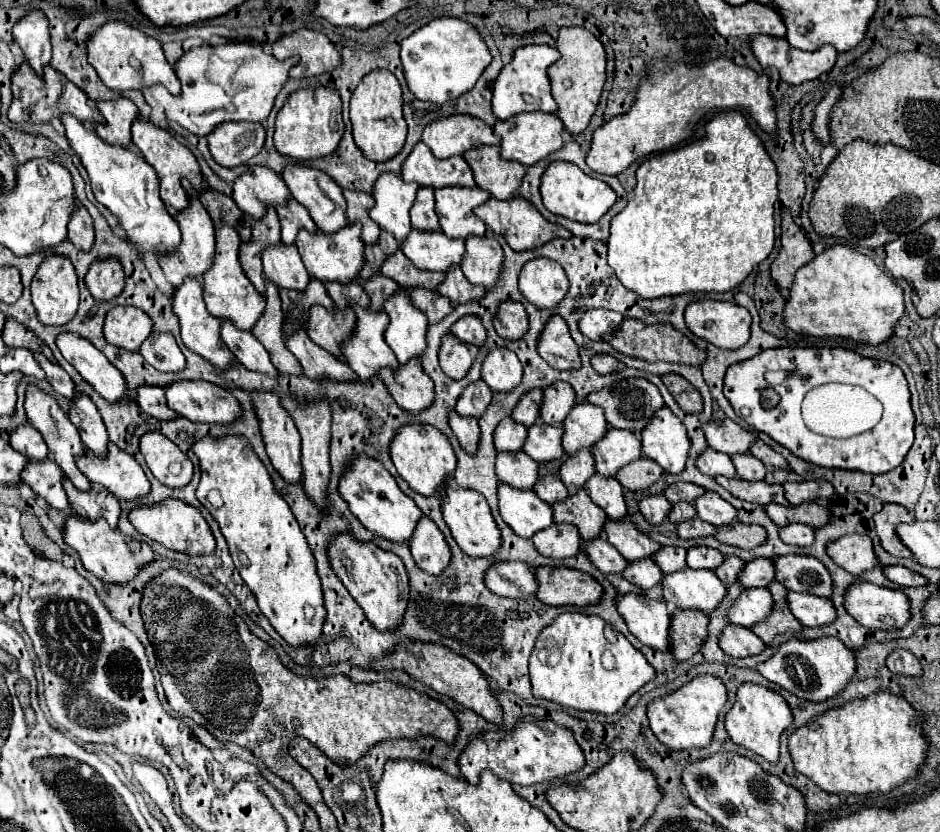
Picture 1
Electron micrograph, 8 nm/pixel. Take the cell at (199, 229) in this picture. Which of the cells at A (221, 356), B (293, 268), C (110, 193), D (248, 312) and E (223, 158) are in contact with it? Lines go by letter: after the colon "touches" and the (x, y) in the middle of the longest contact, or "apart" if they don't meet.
A: touches (185, 277)
B: apart
C: touches (180, 236)
D: touches (214, 251)
E: apart

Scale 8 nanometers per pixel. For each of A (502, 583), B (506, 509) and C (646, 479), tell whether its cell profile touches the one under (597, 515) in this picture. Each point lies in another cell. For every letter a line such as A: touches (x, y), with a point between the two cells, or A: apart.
A: apart
B: touches (552, 514)
C: apart

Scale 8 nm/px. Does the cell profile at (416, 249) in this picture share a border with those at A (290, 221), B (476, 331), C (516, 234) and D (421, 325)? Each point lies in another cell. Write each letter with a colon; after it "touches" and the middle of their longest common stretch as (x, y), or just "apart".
A: apart
B: apart
C: apart
D: apart

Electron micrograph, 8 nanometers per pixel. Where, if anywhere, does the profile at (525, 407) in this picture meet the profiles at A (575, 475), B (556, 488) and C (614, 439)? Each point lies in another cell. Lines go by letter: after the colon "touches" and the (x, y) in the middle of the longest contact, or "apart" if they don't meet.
A: apart
B: apart
C: apart

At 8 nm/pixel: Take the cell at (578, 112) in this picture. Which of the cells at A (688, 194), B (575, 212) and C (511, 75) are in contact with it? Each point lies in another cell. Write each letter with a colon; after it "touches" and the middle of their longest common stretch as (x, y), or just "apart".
A: apart
B: apart
C: touches (549, 79)

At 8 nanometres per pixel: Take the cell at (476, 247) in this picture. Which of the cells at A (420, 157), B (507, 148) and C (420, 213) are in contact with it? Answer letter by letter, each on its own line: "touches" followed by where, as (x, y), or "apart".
A: apart
B: apart
C: apart

